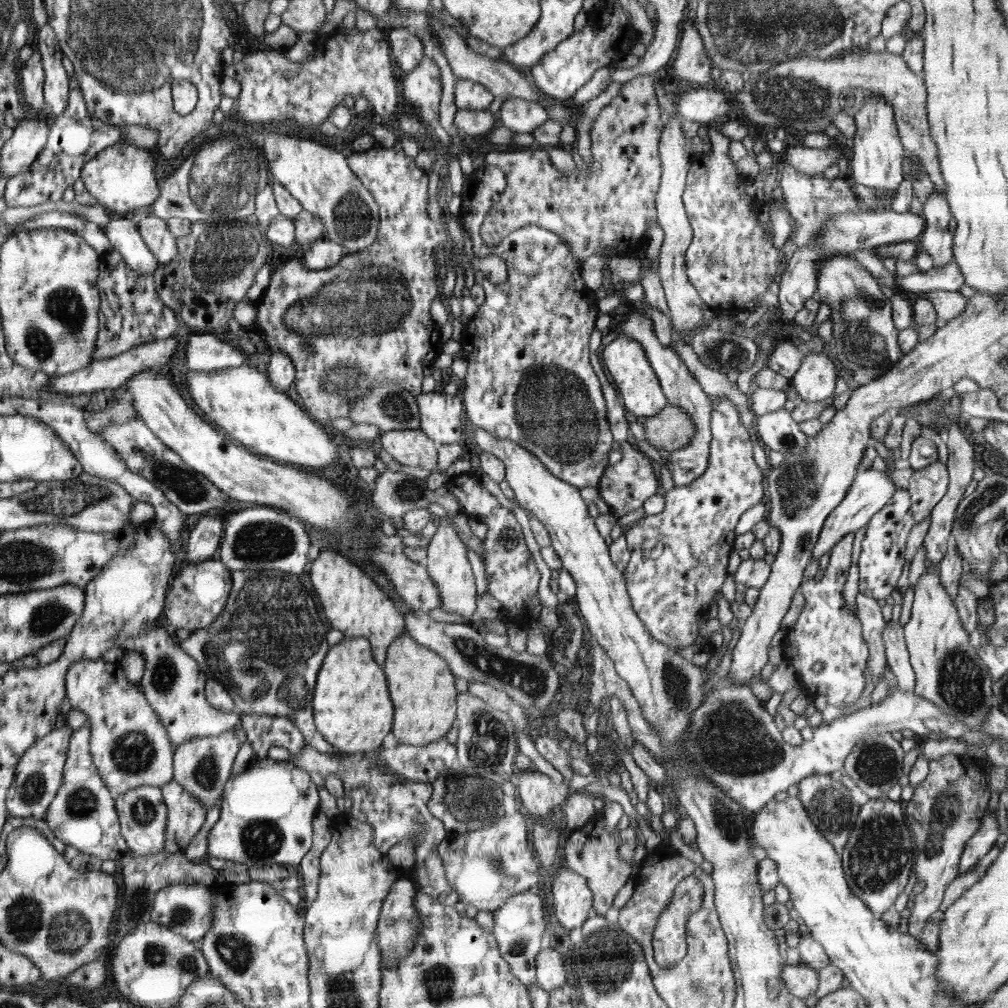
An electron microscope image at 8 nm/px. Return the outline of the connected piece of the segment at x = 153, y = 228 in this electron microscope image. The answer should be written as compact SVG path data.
M144 216L137 224L137 229L160 266L176 260L179 253L178 238L170 233L167 220Z

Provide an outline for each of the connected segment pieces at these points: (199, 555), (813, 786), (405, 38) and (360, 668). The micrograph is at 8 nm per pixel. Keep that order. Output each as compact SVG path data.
M204 514L204 517L198 521L189 534L181 567L184 563L191 564L191 562L200 562L211 558L212 554L219 550L224 532L226 530L222 530L222 520Z
M813 774L803 778L799 783L799 795L803 807L809 811L812 822L816 828L832 843L836 852L841 855L850 833L852 832L853 822L860 810L856 804L850 788L845 787L841 781L833 780L828 774Z
M406 28L391 29L388 31L388 38L391 38L392 50L396 55L396 62L404 74L413 71L425 55L423 42L414 32Z
M344 637L336 646L328 650L328 662L324 662L324 670L320 670L320 682L316 682L315 723L323 737L338 750L340 754L361 752L371 754L382 748L384 736L393 729L395 705L388 694L386 678L371 652L371 644L366 638Z

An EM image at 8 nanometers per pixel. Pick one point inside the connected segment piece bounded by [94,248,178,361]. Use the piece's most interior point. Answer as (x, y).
(132, 313)

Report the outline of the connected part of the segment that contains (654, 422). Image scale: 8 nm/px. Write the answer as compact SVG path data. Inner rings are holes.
M667 403L663 409L643 423L646 440L657 450L687 448L697 433L697 426L679 406Z

